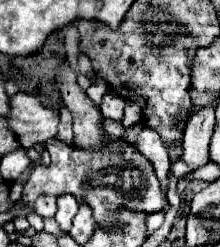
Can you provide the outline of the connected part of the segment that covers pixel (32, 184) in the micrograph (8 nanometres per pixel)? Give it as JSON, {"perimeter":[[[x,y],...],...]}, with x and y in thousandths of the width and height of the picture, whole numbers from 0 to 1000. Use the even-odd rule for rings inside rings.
{"perimeter":[[[250,559],[214,567],[232,583],[232,672],[168,664],[123,737],[105,745],[105,794],[95,810],[136,826],[177,794],[259,794],[314,777],[359,818],[395,818],[423,842],[432,899],[450,915],[514,915],[523,891],[486,883],[495,850],[523,842],[586,842],[586,850],[650,850],[650,858],[714,858],[759,834],[759,802],[723,761],[723,737],[695,696],[695,664],[632,623],[623,599],[568,599],[550,623],[523,615],[414,615],[414,607],[359,607],[314,599],[295,575],[268,575]]]}

